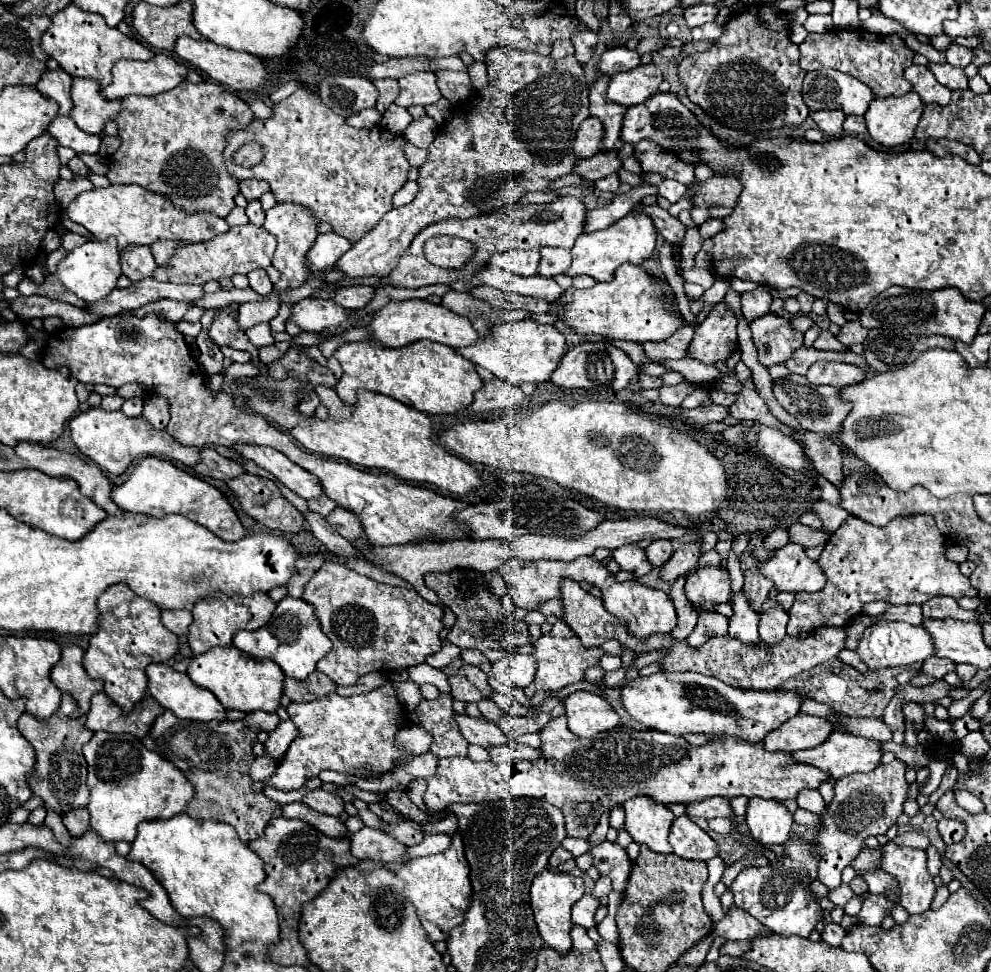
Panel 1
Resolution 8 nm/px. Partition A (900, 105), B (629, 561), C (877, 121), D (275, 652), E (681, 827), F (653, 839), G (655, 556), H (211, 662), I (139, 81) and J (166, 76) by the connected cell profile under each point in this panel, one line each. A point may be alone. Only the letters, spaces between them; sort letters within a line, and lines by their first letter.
A C
B
D
E
F
G
H
I J

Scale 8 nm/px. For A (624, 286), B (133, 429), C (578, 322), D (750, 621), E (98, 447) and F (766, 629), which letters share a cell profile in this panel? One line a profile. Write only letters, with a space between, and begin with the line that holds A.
A C
B E
D
F

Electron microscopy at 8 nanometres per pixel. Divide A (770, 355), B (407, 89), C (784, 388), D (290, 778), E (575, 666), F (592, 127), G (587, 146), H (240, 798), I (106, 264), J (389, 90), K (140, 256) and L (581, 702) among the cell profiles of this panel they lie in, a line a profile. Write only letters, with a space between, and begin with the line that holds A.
A
B
C
D
E
F G
H
I
J
K
L

